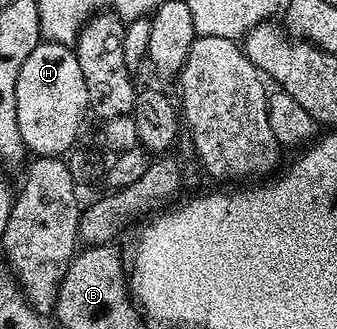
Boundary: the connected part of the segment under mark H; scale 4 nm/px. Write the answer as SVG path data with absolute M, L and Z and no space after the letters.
M51 42L34 46L18 70L16 87L16 117L25 149L33 157L63 157L77 143L76 135L89 112L86 82L75 51L69 45Z

